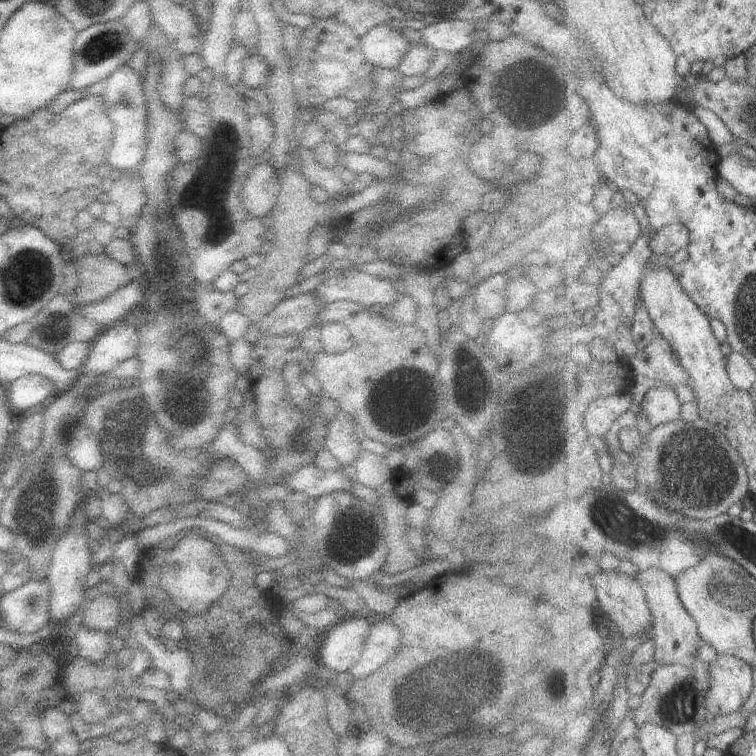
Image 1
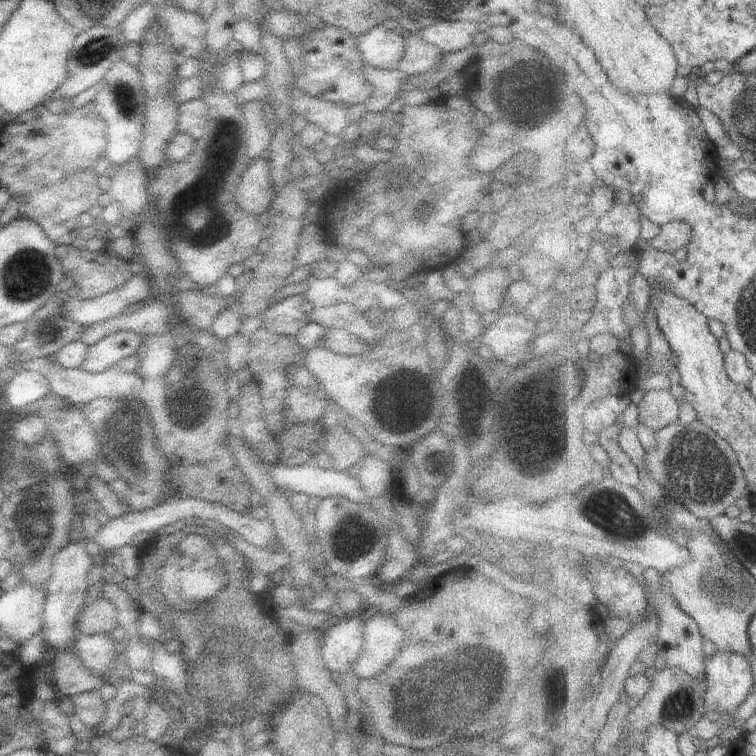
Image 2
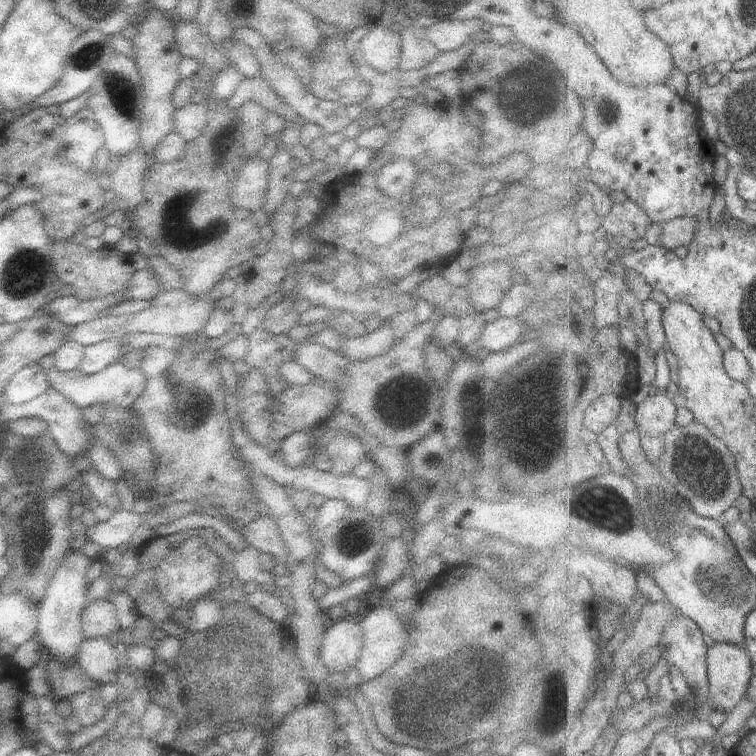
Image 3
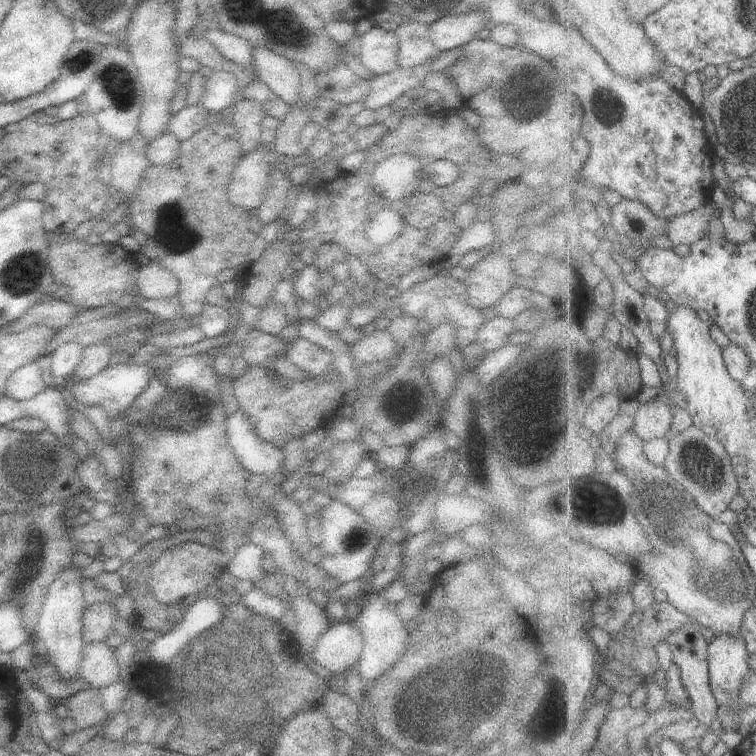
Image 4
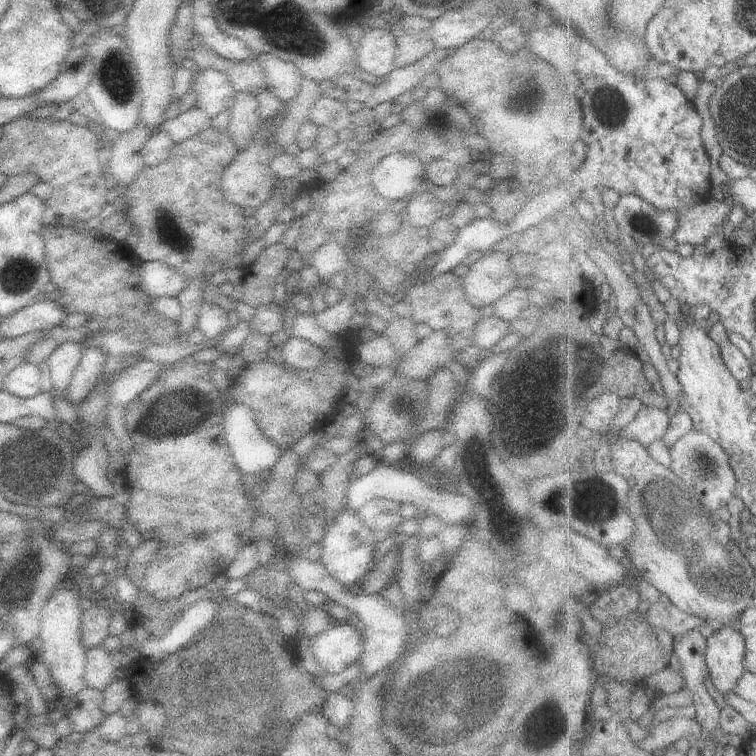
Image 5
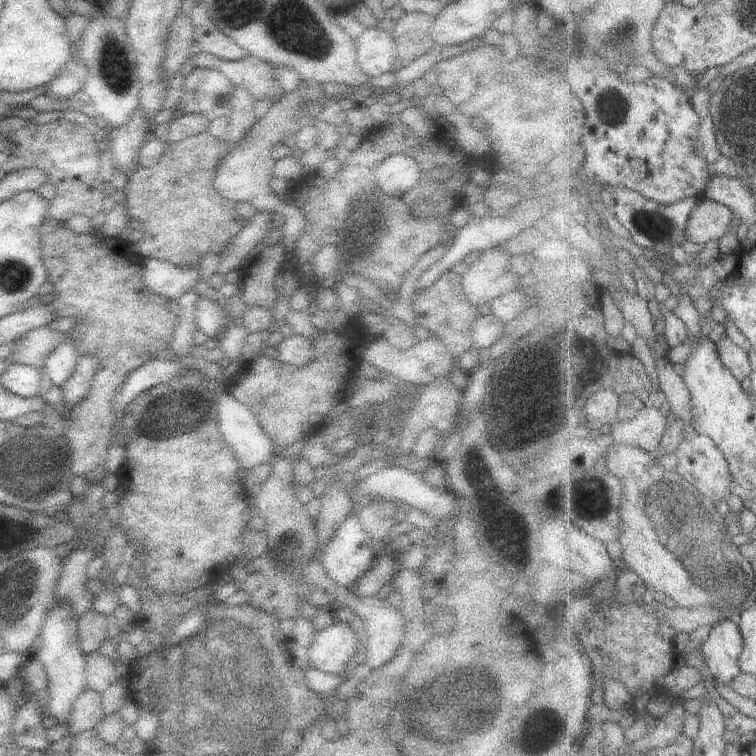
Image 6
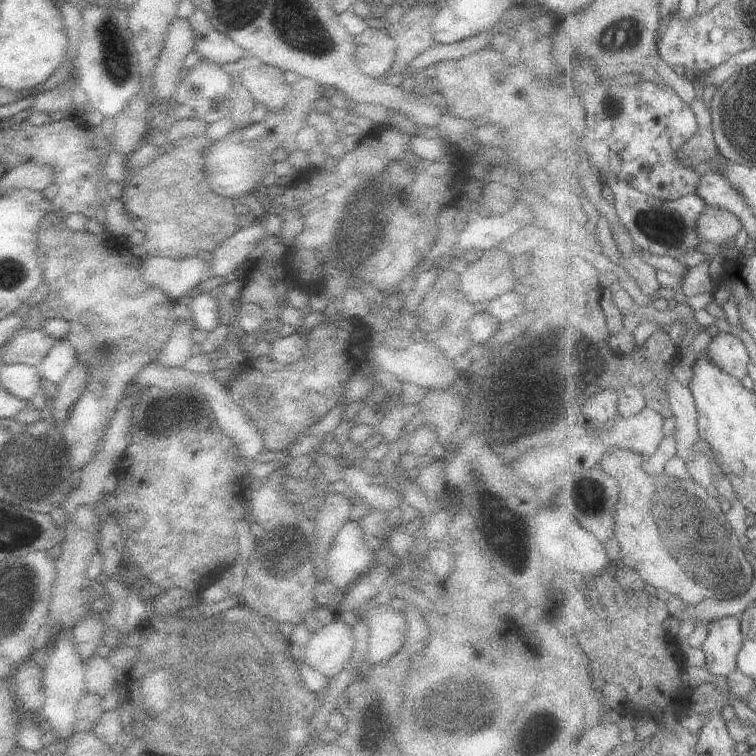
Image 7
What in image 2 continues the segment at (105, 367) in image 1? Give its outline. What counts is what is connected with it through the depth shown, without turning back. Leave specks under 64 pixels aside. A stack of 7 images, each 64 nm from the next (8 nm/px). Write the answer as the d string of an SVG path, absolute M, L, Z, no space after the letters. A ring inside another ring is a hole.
M129 331L108 334L87 347L83 362L79 367L88 373L100 373L107 370L121 359L135 353L143 339L142 334Z

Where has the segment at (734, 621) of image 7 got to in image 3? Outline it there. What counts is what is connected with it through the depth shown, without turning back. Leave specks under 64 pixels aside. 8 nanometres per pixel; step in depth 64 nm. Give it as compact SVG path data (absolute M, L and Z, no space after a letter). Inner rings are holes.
M714 642L708 647L710 703L715 710L729 712L746 696L754 675L754 664L743 645Z

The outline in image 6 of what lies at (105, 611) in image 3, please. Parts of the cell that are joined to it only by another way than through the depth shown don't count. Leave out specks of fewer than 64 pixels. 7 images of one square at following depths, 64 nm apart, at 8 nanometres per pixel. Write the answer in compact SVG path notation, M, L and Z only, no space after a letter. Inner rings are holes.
M94 609L87 610L78 618L79 645L85 657L100 650L103 642L108 639L107 626L111 620Z

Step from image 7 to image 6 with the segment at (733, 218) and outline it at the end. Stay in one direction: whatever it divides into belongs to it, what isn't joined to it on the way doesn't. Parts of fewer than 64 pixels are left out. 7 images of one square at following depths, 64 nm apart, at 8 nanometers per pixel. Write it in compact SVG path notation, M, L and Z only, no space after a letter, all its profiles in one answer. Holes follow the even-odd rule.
M705 198L689 218L685 240L695 245L705 245L710 240L719 241L729 232L729 223L733 216L729 206Z

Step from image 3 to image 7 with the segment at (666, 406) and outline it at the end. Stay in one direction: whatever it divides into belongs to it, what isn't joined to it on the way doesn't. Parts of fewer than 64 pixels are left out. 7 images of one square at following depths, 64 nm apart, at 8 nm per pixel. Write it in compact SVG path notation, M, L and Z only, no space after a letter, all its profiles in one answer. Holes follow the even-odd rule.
M650 404L631 418L618 418L605 436L613 447L629 449L650 457L657 452L666 437L663 429L665 416L658 405Z

